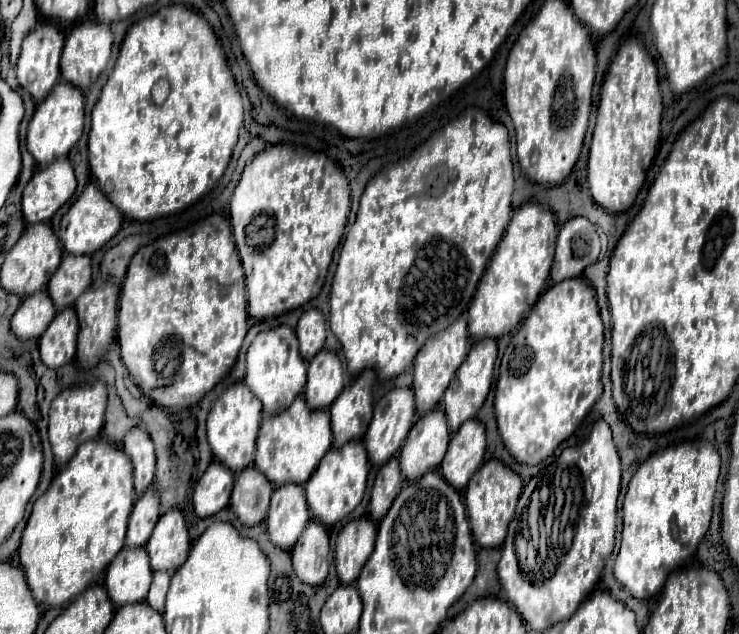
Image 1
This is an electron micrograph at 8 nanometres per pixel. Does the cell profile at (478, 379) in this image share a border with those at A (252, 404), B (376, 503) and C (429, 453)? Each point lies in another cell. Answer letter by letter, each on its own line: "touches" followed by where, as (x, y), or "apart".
A: apart
B: apart
C: touches (446, 419)

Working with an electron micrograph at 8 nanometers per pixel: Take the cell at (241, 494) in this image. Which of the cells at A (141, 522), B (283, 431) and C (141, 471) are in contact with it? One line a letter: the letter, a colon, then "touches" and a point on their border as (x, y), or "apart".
A: apart
B: touches (264, 475)
C: apart

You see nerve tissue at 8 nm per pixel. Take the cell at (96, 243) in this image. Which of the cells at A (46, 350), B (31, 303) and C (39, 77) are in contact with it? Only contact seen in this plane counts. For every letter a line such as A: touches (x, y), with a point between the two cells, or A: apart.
A: apart
B: apart
C: apart

